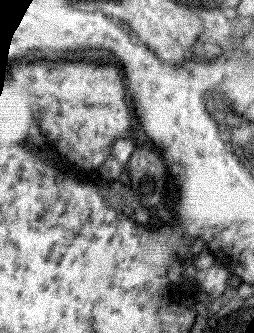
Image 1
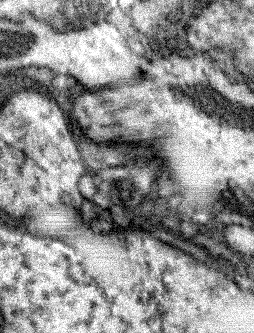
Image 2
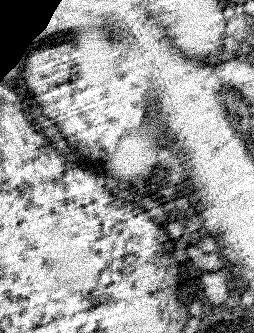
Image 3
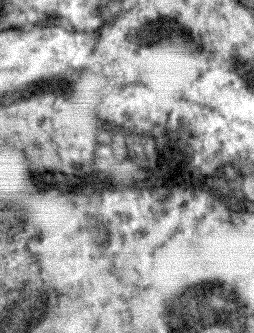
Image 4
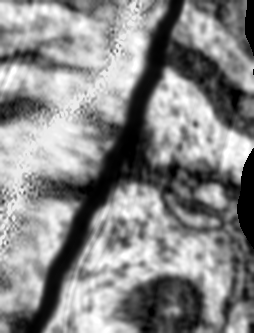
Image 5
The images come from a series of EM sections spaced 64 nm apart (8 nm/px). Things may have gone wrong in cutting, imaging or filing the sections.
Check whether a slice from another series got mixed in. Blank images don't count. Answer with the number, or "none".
none

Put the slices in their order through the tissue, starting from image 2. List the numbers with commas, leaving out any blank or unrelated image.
2, 3, 1, 5, 4

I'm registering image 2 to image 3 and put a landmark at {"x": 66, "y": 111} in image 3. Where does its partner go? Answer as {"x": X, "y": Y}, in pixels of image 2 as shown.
{"x": 25, "y": 193}

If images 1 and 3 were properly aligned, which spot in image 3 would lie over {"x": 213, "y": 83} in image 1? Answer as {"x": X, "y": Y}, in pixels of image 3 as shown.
{"x": 224, "y": 70}

